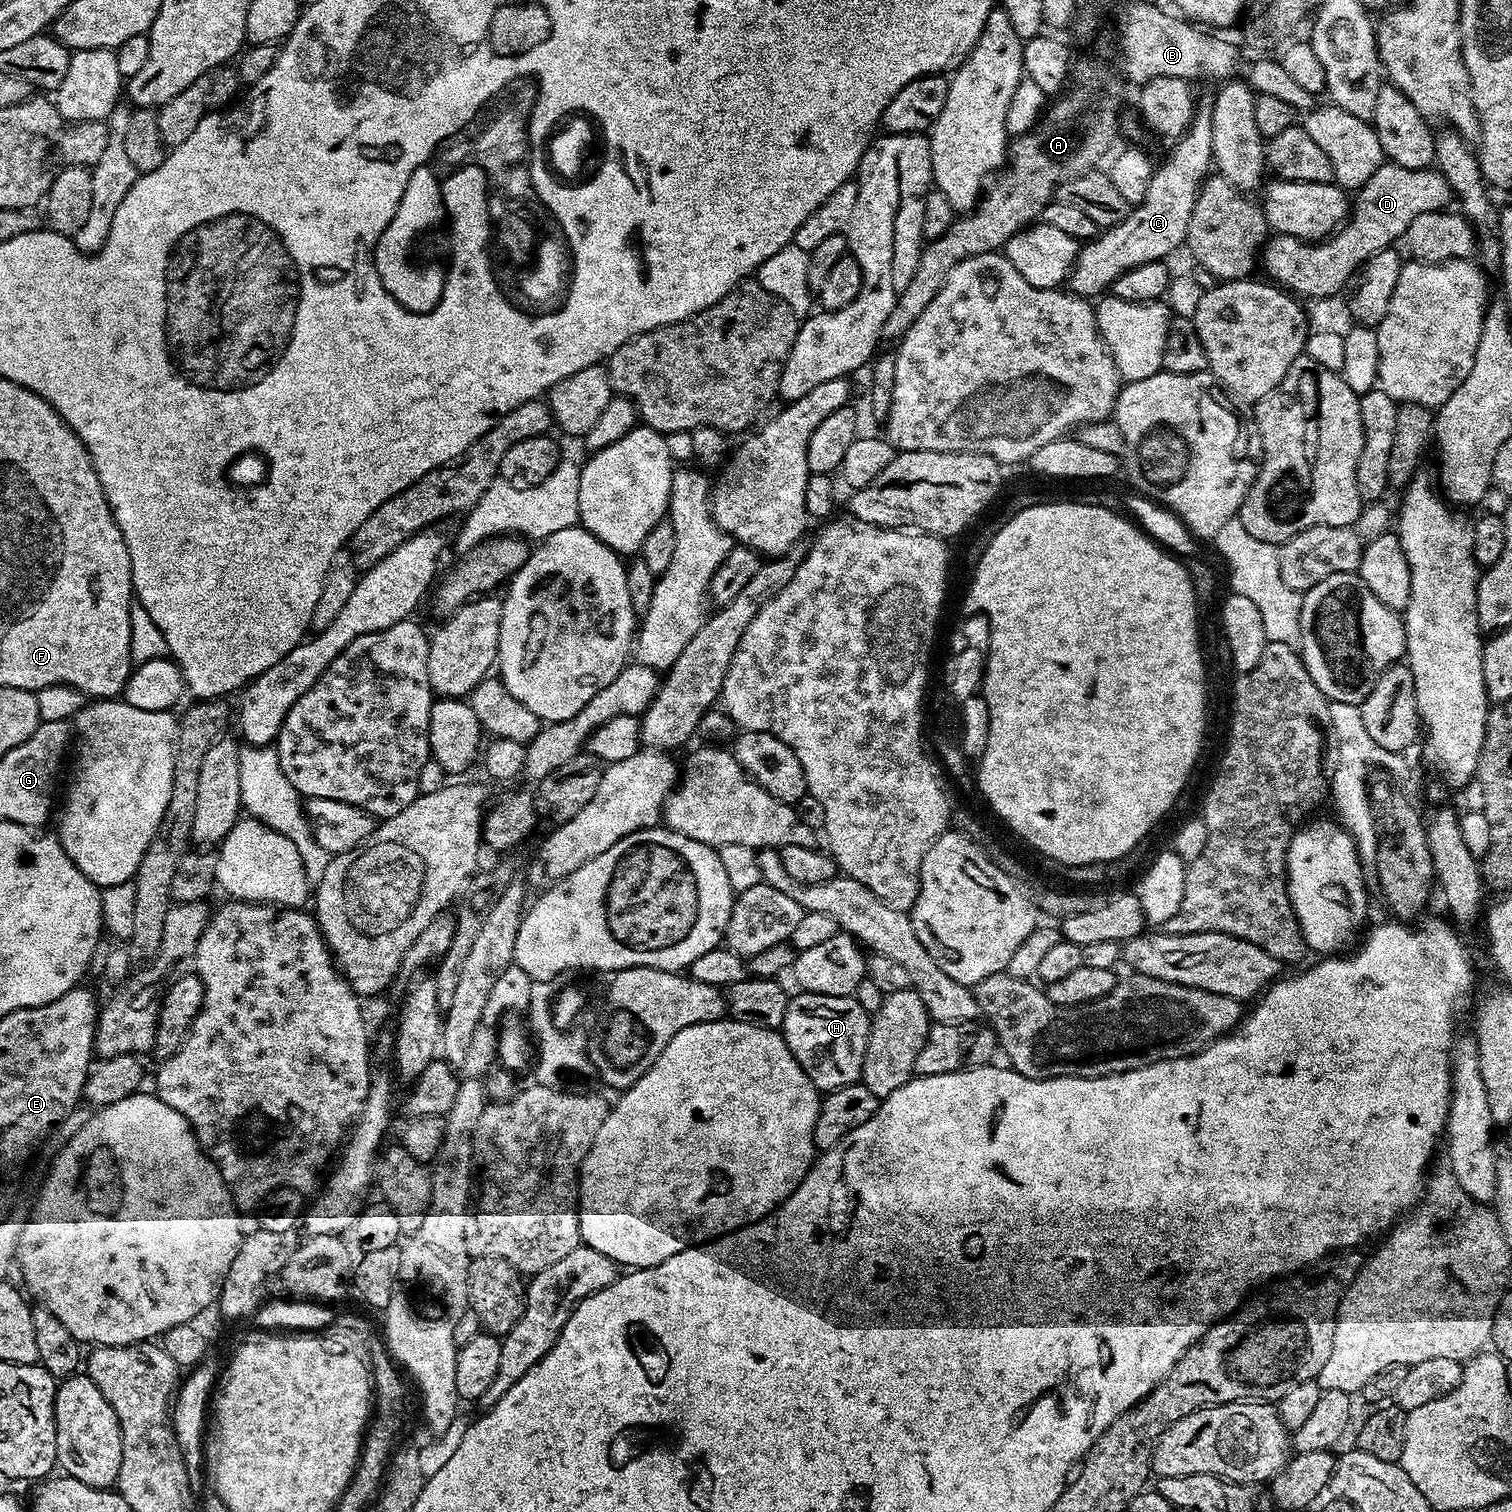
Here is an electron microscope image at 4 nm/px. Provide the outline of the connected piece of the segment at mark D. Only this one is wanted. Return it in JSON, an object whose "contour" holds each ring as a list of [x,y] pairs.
{"contour":[[[1385,162],[1378,170],[1374,170],[1374,174],[1370,174],[1370,182],[1362,185],[1355,196],[1344,223],[1331,236],[1319,242],[1299,240],[1296,236],[1273,235],[1262,248],[1262,268],[1268,271],[1267,279],[1300,298],[1319,298],[1343,293],[1348,286],[1348,280],[1364,261],[1384,248],[1393,247],[1399,236],[1400,239],[1407,237],[1410,222],[1414,222],[1418,214],[1445,211],[1454,200],[1452,187],[1435,167],[1410,170],[1391,162]]]}

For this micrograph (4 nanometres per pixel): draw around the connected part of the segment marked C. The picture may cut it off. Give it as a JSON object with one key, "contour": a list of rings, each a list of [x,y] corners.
{"contour":[[[1204,102],[1196,109],[1196,117],[1187,132],[1171,145],[1168,157],[1159,162],[1148,180],[1146,198],[1129,211],[1128,217],[1113,228],[1103,229],[1077,251],[1076,264],[1068,273],[1067,287],[1077,296],[1096,298],[1107,293],[1112,283],[1134,266],[1155,260],[1167,261],[1168,255],[1188,239],[1190,214],[1196,196],[1213,167],[1210,142],[1211,103]]]}

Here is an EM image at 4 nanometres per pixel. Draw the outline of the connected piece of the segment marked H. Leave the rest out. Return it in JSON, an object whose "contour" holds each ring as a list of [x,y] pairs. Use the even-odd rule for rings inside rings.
{"contour":[[[800,990],[789,999],[782,1035],[813,1086],[827,1094],[860,1080],[869,1023],[870,1013],[858,1006],[855,995],[827,996]]]}

